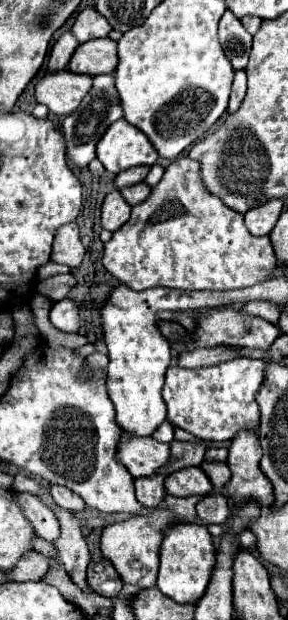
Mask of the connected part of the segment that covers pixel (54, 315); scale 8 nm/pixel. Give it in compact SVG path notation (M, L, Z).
M64 298L53 303L49 314L50 321L60 330L76 332L78 326L80 326L80 309L79 303L72 299Z

